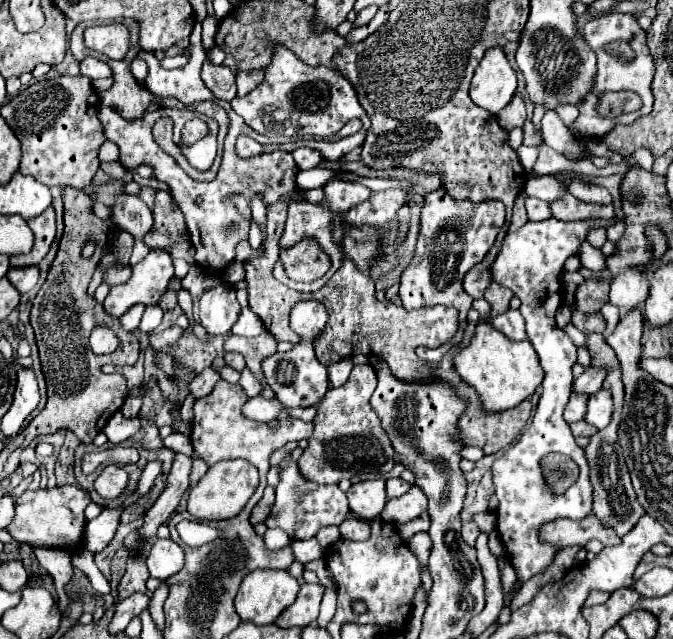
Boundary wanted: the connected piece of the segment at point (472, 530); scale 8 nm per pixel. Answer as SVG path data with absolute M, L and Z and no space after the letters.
M468 522L468 524L462 526L462 538L464 538L464 542L466 542L468 546L474 546L478 534L480 534L480 530L478 530L478 526L476 526L474 522Z

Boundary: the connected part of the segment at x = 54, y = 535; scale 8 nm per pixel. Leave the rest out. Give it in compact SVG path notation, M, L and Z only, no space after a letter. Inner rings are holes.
M56 486L46 490L26 490L16 500L16 516L8 532L18 542L26 542L38 548L62 548L74 556L84 550L84 540L72 540L66 528L86 528L84 508L90 504L90 494L78 486Z

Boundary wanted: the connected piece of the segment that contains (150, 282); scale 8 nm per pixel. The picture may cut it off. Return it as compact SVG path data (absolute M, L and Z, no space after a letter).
M162 248L150 250L150 254L140 264L132 266L132 278L126 284L110 288L110 294L104 300L106 312L118 318L138 302L156 304L164 294L172 274L174 266L170 254Z

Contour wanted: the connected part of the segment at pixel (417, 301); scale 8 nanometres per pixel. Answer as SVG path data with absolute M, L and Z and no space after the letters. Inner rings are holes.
M444 186L430 192L424 198L424 208L420 216L420 234L416 242L416 252L412 262L404 268L400 276L400 300L406 310L416 310L424 306L452 306L459 312L459 327L456 336L440 346L430 349L424 346L415 352L421 360L438 363L444 355L460 343L467 324L468 310L472 308L472 296L464 292L462 278L464 274L478 262L482 262L484 254L492 248L498 230L504 224L504 204L500 200L456 200L452 198Z

